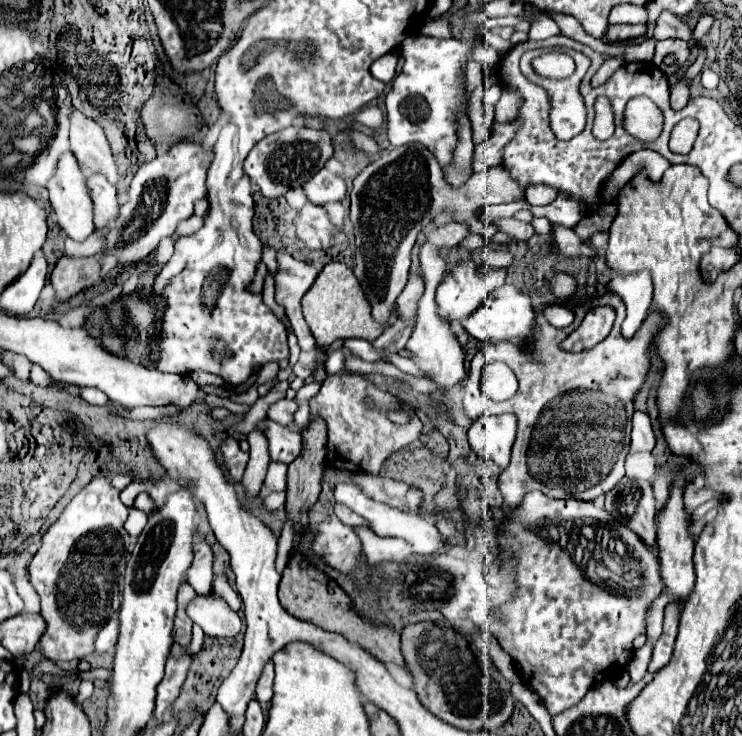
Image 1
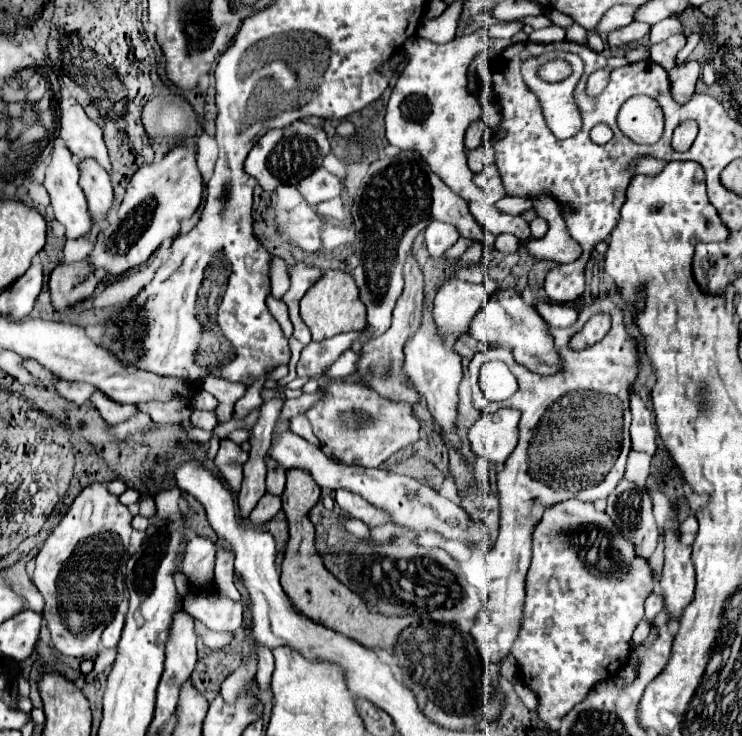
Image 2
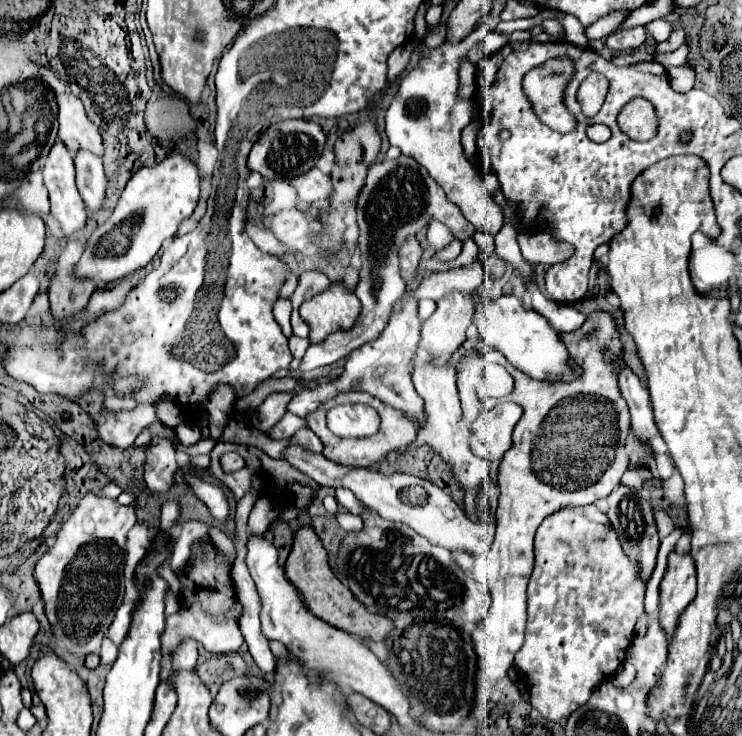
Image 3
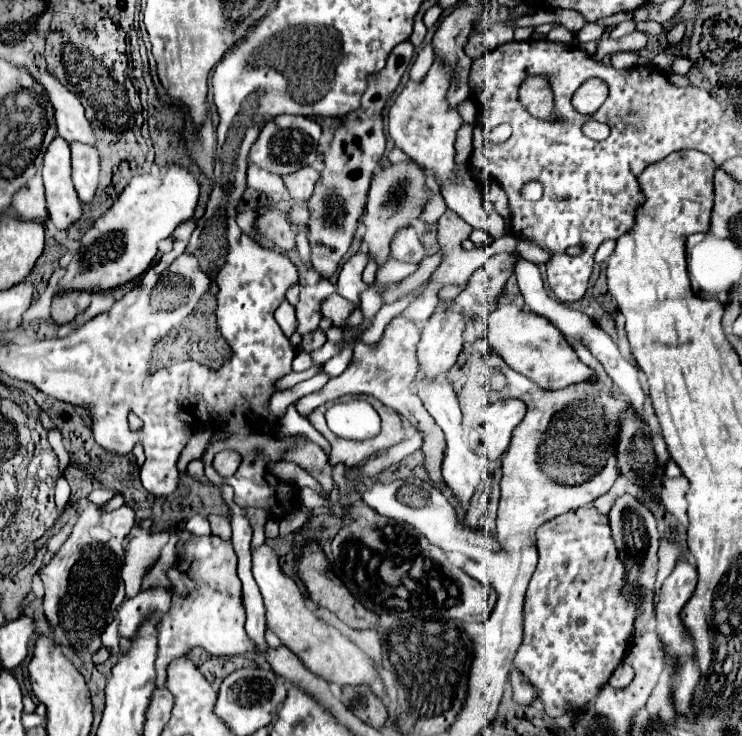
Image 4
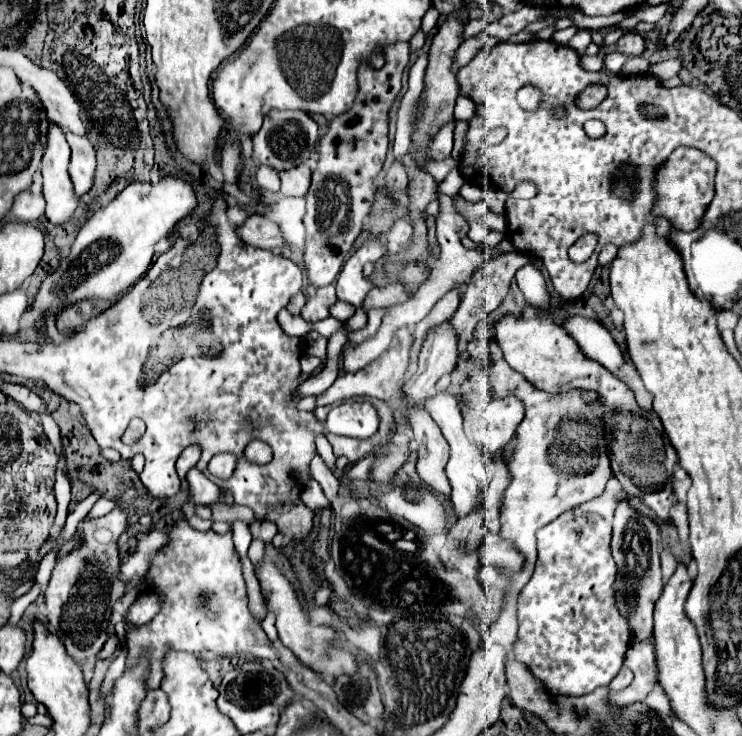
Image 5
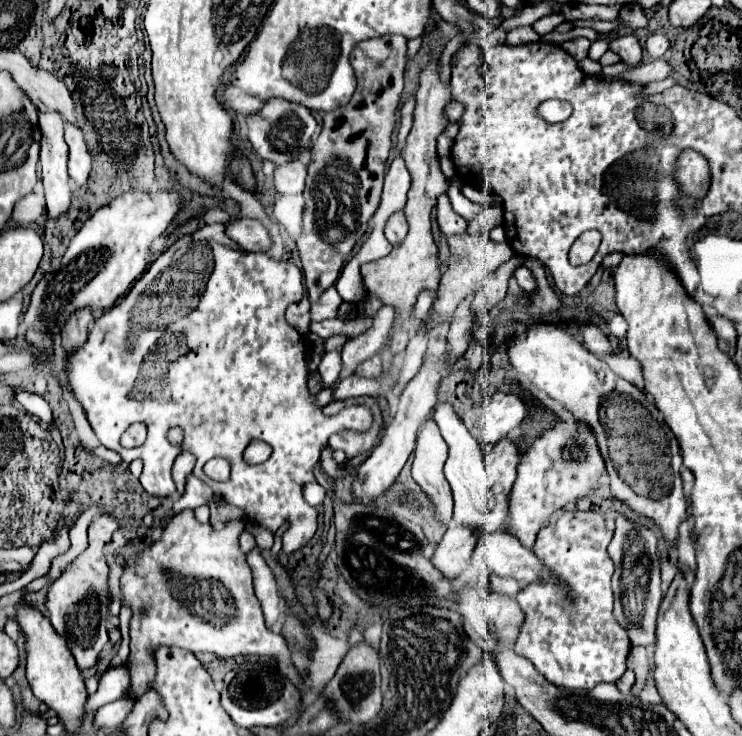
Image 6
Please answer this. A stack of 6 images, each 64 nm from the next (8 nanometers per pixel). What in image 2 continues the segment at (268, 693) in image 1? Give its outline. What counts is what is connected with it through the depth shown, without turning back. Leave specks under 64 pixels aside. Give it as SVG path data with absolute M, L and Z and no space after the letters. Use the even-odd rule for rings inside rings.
M258 648L258 672L256 672L256 680L258 680L258 688L266 690L270 688L270 678L274 672L274 656L268 648Z

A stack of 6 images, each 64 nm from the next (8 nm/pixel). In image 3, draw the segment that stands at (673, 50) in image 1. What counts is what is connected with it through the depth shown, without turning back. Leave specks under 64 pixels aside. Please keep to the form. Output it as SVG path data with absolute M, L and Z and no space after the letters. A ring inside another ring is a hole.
M672 30L670 38L668 38L666 42L662 42L662 44L658 44L658 46L656 46L656 54L660 54L660 52L672 52L672 50L680 48L684 42L686 42L684 30Z

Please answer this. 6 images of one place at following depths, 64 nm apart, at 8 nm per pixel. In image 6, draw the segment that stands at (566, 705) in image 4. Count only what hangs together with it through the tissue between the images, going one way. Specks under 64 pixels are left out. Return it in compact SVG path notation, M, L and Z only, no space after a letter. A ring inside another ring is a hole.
M562 512L556 522L544 526L534 542L536 556L564 582L570 586L572 598L554 586L554 582L538 582L528 584L518 594L518 604L526 612L526 620L522 624L520 636L514 644L514 652L528 658L536 670L552 684L562 688L594 688L600 682L618 682L626 672L626 656L630 652L630 640L626 630L616 622L612 614L612 588L610 576L614 572L614 564L606 552L612 540L614 528L606 524L606 520L596 512Z

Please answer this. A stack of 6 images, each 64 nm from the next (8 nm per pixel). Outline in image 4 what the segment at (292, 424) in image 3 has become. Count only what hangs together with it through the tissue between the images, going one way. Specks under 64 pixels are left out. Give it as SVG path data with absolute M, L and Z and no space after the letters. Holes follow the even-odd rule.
M290 404L284 418L280 420L280 434L304 434L324 452L328 452L328 440L320 432L316 432L316 428L312 428L312 424L304 416L300 416L300 412L296 412L296 404Z

